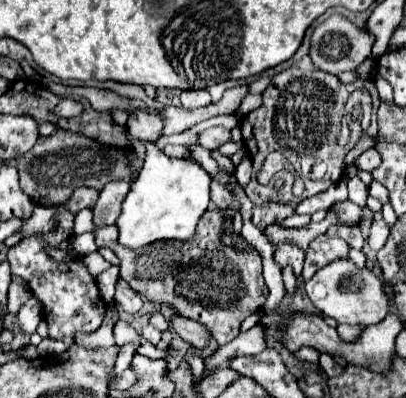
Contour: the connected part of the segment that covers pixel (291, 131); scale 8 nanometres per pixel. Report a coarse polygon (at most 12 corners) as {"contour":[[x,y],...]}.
{"contour":[[308,57],[278,73],[240,123],[252,165],[280,151],[306,183],[302,197],[342,177],[340,119],[374,80],[344,85]]}

